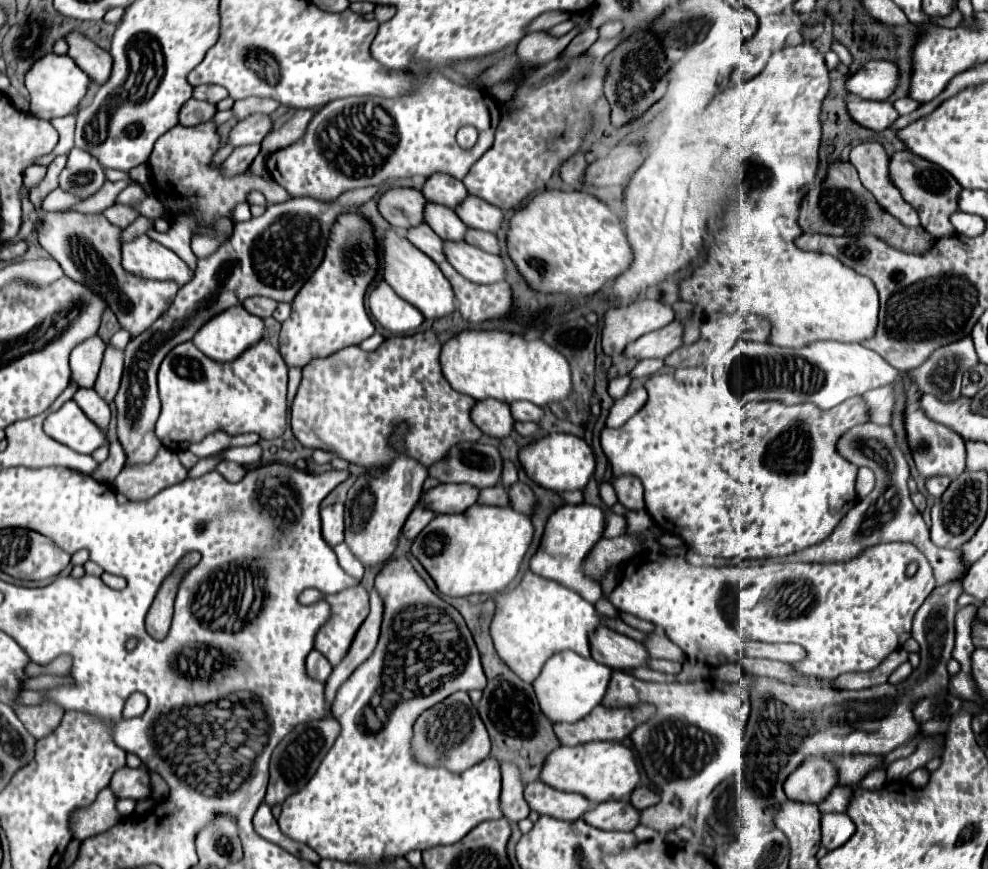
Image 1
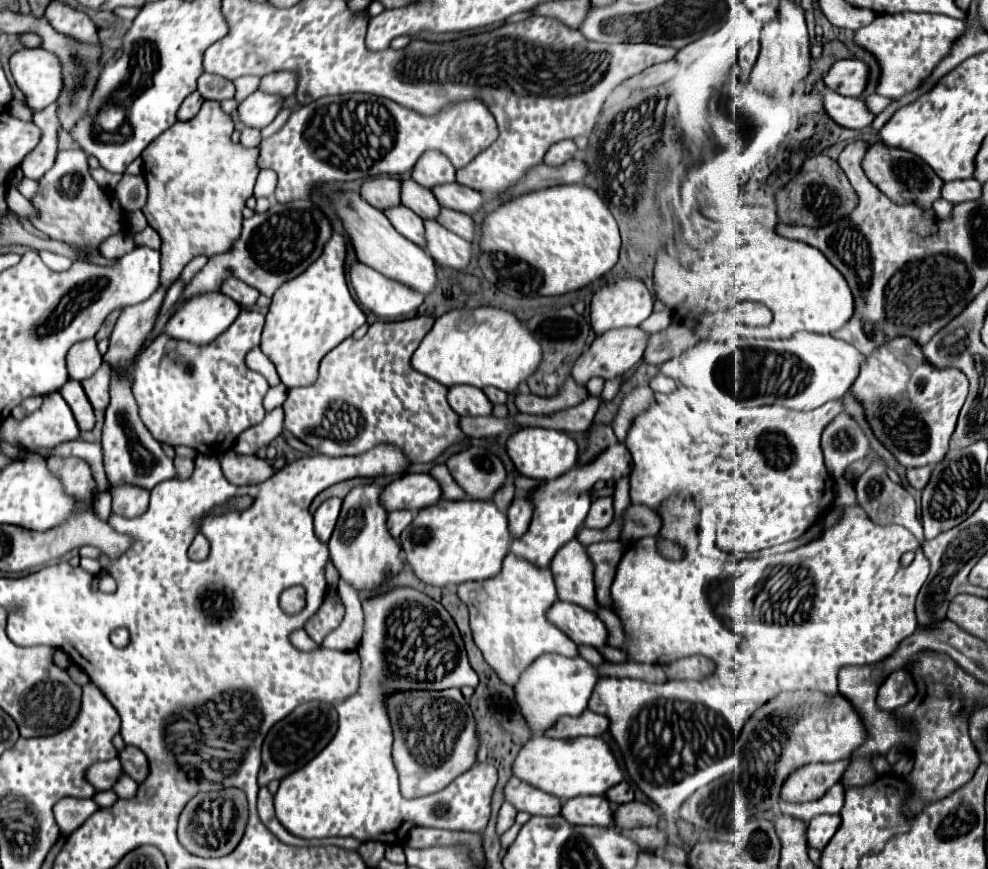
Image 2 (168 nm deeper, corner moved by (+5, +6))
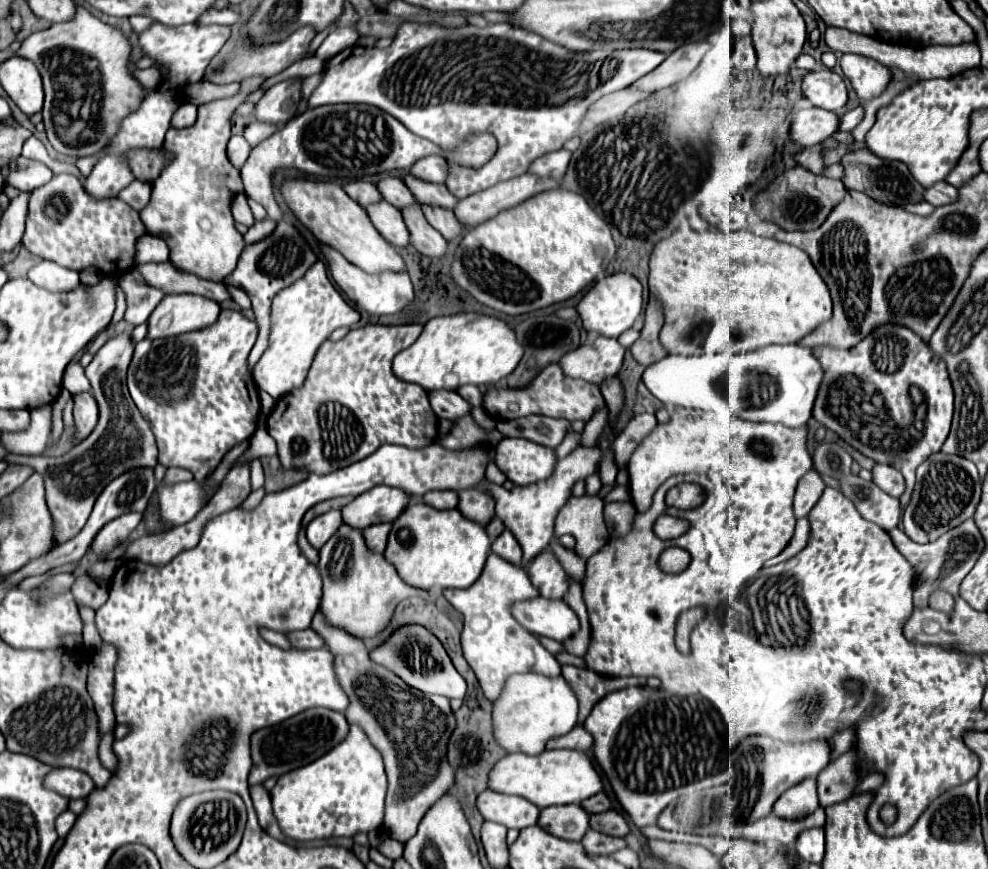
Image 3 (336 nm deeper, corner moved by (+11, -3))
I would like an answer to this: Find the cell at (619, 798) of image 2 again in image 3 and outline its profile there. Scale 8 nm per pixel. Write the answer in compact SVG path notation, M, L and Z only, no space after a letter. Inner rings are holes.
M599 793L599 795L593 795L591 799L585 799L581 803L583 809L587 809L589 813L603 813L603 811L609 811L613 805L611 805L611 799L607 797L607 793Z

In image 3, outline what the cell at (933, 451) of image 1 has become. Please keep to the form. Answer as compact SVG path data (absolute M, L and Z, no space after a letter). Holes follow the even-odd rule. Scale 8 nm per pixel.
M879 327L879 331L873 331L851 351L835 351L831 347L817 347L813 351L827 371L827 379L823 381L819 399L815 401L813 417L869 459L899 469L907 481L907 491L901 497L901 507L905 507L911 497L911 485L915 485L917 467L937 453L949 435L953 417L953 387L945 363L935 359L929 345L905 327Z

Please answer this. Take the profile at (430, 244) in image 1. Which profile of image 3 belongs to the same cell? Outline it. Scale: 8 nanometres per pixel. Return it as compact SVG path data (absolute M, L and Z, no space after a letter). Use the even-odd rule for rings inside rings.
M387 201L377 203L375 207L367 207L369 219L375 225L375 229L397 249L405 249L411 245L409 229L401 217L401 211L391 207Z

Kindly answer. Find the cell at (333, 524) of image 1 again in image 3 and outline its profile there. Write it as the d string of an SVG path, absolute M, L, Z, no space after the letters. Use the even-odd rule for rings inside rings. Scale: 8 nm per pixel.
M327 511L327 513L319 515L319 517L315 517L307 525L307 541L315 549L321 549L323 543L327 543L327 539L335 533L335 527L339 527L339 523L343 523L341 511Z

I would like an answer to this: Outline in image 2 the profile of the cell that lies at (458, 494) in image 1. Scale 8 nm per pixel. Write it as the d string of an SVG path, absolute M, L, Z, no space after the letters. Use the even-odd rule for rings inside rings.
M405 474L391 484L385 486L385 494L381 496L381 502L385 502L385 510L411 510L417 512L425 506L435 504L441 498L441 488L439 484L429 476L429 474Z

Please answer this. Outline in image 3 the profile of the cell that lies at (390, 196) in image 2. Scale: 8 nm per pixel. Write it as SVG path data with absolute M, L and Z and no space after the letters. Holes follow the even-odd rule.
M351 181L343 189L361 207L369 207L369 205L379 203L383 199L381 193L379 193L379 189L377 189L377 185L375 183L369 183L369 181Z

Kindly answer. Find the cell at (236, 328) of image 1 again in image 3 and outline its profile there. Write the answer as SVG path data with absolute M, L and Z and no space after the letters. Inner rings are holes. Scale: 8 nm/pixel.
M167 295L149 317L147 339L175 337L211 327L219 319L221 307L201 295Z

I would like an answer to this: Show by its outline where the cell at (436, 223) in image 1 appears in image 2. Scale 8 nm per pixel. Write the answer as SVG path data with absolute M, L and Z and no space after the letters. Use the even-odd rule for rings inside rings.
M411 178L401 180L401 204L411 208L423 220L437 218L439 208L441 208L433 192L425 190L423 186L417 186L417 182L413 182Z

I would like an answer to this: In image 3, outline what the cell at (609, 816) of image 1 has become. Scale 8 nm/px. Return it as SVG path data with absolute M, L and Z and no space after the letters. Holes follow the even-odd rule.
M581 805L547 807L539 815L539 827L561 839L581 841L589 831L589 813Z

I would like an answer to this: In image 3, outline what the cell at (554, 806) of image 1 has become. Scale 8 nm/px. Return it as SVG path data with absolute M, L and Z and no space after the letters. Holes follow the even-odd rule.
M491 789L483 791L483 795L479 795L477 807L487 821L505 823L507 827L515 827L515 829L525 829L525 827L537 825L539 813L541 813L541 809L537 805L533 805L531 801L527 801L523 797L505 795L505 793L497 793Z

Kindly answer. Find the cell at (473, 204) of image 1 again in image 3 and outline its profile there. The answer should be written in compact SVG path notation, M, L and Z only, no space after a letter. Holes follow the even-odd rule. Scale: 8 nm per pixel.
M405 175L403 181L407 183L407 187L411 189L411 193L415 195L415 199L421 205L435 205L435 207L445 207L445 209L455 209L457 201L455 195L449 193L449 189L445 185L433 185L433 183L423 183L421 179L415 179L411 175Z

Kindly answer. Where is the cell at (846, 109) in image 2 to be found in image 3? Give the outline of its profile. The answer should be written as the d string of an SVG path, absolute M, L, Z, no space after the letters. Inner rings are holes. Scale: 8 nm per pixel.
M809 107L791 115L791 139L803 147L821 145L839 131L839 117L833 111Z

